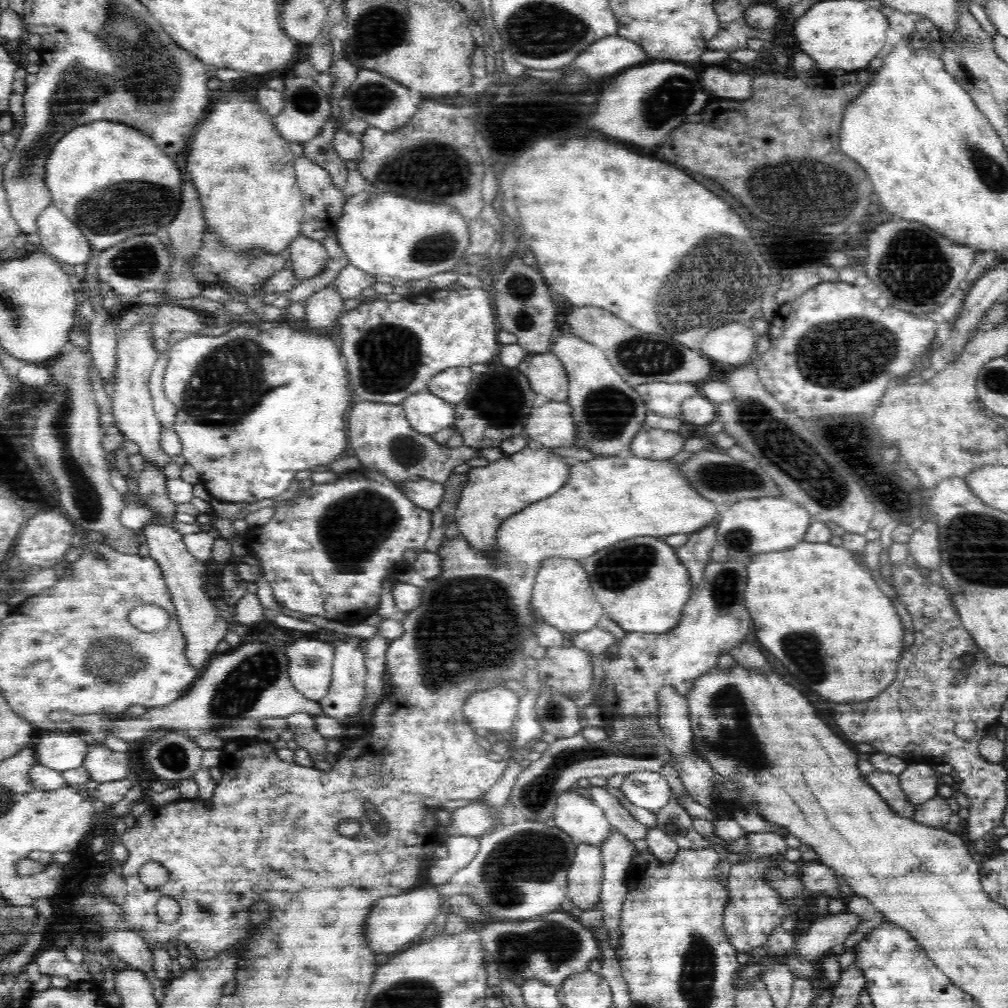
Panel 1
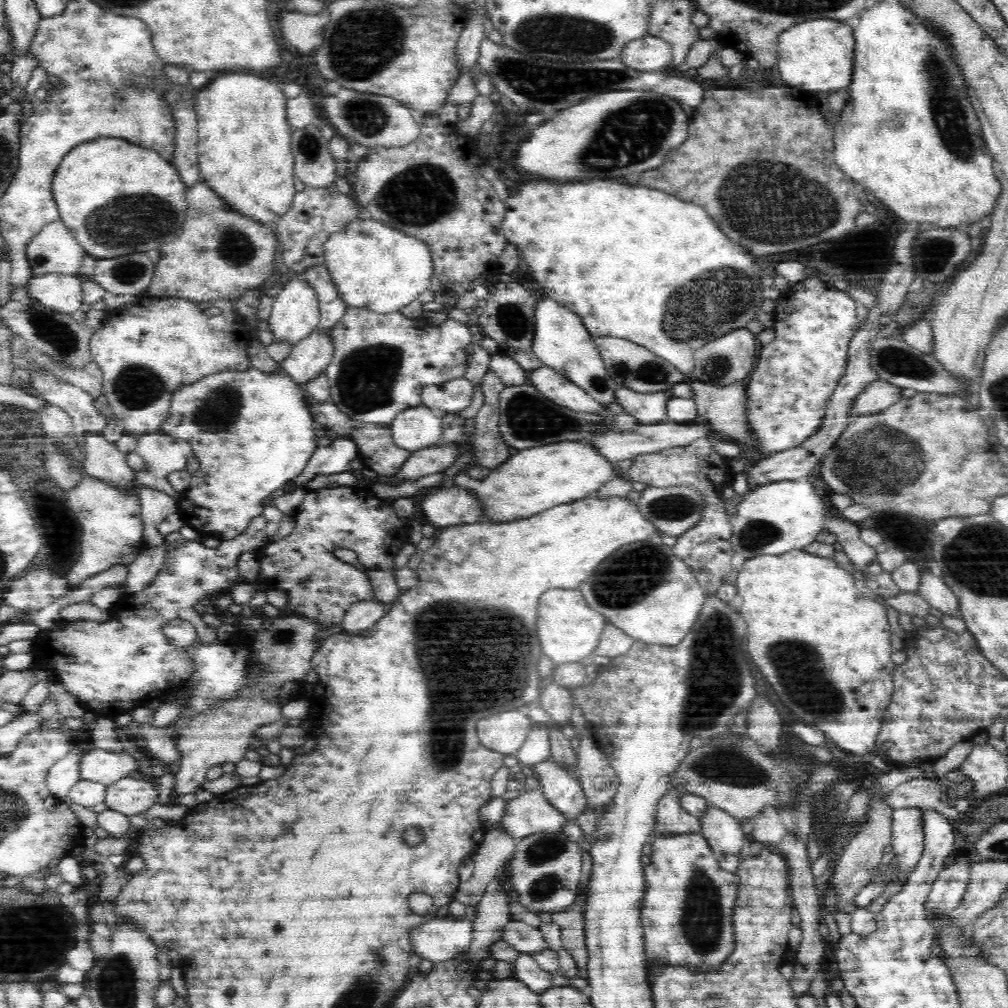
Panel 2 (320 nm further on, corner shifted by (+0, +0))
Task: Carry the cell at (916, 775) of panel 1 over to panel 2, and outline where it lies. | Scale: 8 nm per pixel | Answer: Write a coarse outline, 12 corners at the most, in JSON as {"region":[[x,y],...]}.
{"region":[[896,809],[890,844],[902,882],[923,853],[921,809]]}

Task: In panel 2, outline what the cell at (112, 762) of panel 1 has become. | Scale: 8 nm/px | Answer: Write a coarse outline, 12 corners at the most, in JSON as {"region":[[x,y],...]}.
{"region":[[128,776],[107,786],[107,809],[132,816],[150,810],[158,792]]}

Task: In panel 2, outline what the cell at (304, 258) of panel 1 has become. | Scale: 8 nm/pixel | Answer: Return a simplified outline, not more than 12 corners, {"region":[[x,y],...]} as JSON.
{"region":[[298,273],[274,296],[274,343],[296,345],[320,322],[314,288]]}

